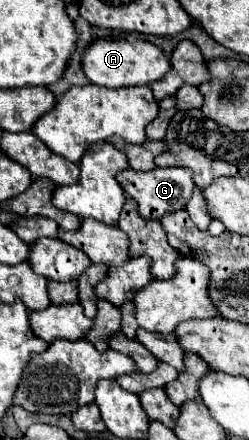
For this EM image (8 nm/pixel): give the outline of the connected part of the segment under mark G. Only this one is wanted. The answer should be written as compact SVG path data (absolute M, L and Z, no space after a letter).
M157 167L153 171L121 171L117 175L117 181L121 183L123 191L127 191L139 205L139 213L145 219L161 219L165 217L165 213L173 213L177 209L185 209L187 201L191 199L191 193L195 189L193 185L193 173L189 173L189 169L185 167Z

